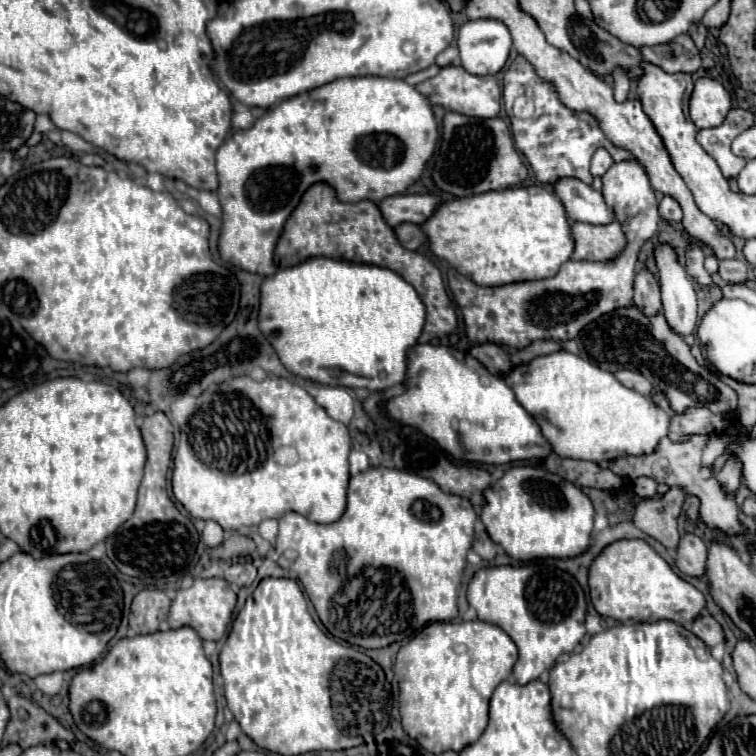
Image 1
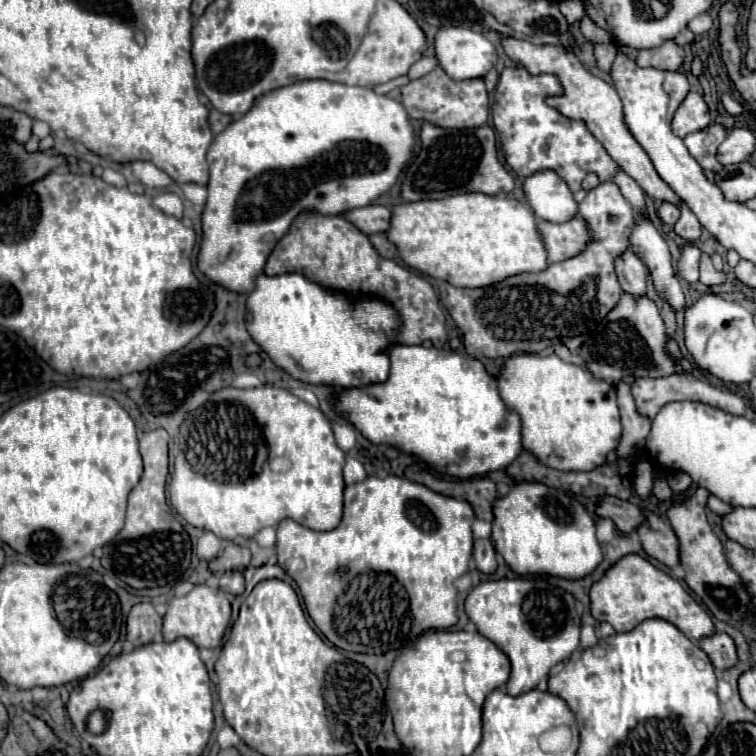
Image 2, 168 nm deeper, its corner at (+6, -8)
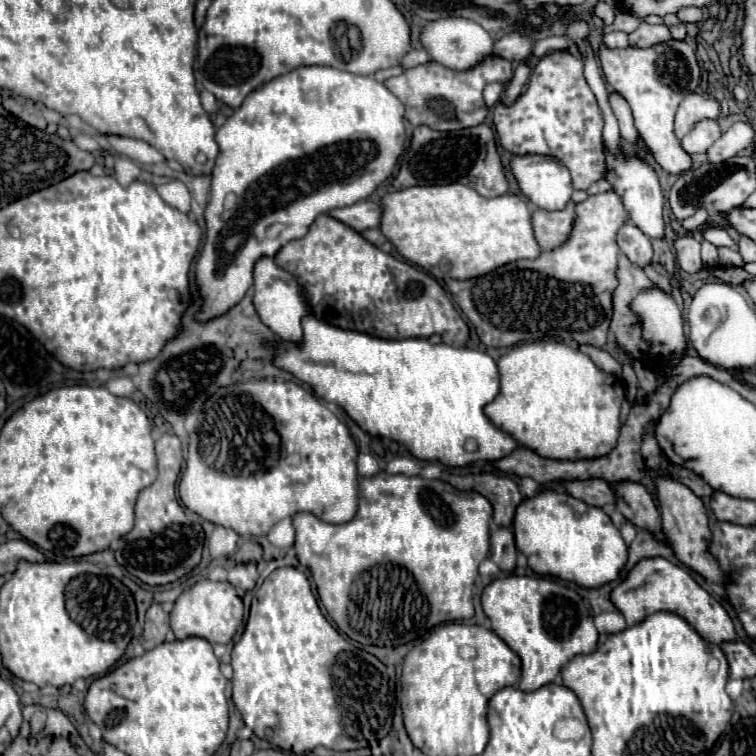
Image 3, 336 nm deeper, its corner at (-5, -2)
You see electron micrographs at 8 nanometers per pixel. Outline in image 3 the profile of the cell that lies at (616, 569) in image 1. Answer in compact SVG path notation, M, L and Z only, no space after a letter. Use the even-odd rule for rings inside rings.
M665 558L641 560L611 592L611 602L621 610L629 626L641 622L649 614L665 610L683 616L683 620L687 620L687 624L691 624L691 628L695 628L695 632L699 632L699 636L703 636L703 640L707 640L709 644L731 642L737 638L733 622L725 608L715 598L711 598L681 566L675 566Z

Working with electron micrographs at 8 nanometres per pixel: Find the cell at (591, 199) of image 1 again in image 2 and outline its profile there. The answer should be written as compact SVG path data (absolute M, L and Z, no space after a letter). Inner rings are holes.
M552 170L532 174L524 180L526 198L534 214L548 222L568 222L578 216L578 202L568 184Z

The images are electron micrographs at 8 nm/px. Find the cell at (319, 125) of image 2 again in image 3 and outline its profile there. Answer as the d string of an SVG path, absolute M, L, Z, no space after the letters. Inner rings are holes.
M303 66L295 68L283 76L277 76L275 80L259 86L243 104L225 120L223 126L217 128L217 144L219 144L219 156L215 160L213 168L213 180L211 180L211 200L205 210L205 222L207 222L207 234L205 234L205 244L203 250L197 258L195 264L195 282L199 288L199 296L203 300L201 310L195 314L195 320L211 320L215 316L221 316L223 312L231 310L243 296L245 292L253 286L253 266L259 258L263 256L275 256L277 250L287 244L289 240L297 240L305 236L305 230L311 226L311 222L319 216L325 214L333 208L341 206L351 206L359 200L365 200L383 180L387 180L397 164L399 154L403 152L405 146L405 118L403 118L403 104L399 102L397 96L393 96L381 82L377 82L373 76L359 76L351 74L345 70L337 70L331 66Z

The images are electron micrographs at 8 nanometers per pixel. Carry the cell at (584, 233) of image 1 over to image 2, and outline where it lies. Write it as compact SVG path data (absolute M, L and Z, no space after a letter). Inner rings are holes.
M580 216L564 224L540 220L538 230L544 238L550 264L574 258L576 254L584 252L584 246L588 246L588 242L592 242L592 232L588 230L588 224Z

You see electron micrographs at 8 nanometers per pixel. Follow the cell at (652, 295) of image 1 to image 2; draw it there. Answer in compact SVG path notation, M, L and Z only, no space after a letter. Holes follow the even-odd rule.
M624 252L616 260L616 274L620 280L620 286L624 292L632 296L644 296L646 294L646 282L648 282L648 268L640 262L640 258L634 252Z

